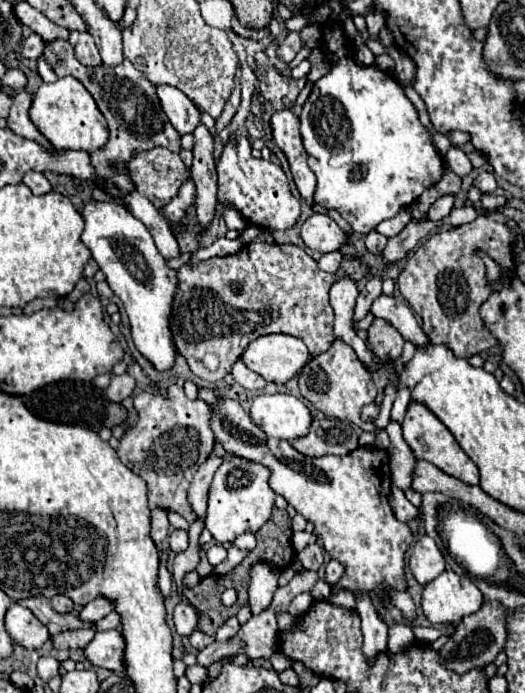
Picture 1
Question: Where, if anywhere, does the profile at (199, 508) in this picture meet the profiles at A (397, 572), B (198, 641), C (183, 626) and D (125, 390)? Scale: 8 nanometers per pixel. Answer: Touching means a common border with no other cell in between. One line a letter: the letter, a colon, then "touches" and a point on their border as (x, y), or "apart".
A: touches (222, 447)
B: apart
C: apart
D: apart

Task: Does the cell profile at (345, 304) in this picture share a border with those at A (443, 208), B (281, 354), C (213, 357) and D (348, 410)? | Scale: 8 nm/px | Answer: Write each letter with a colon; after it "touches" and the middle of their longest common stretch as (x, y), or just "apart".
A: apart
B: apart
C: touches (329, 300)
D: touches (352, 348)

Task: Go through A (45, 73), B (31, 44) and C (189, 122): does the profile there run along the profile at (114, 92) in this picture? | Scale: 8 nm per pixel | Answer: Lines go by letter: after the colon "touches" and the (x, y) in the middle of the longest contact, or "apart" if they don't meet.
A: touches (50, 65)
B: touches (43, 48)
C: touches (164, 113)

